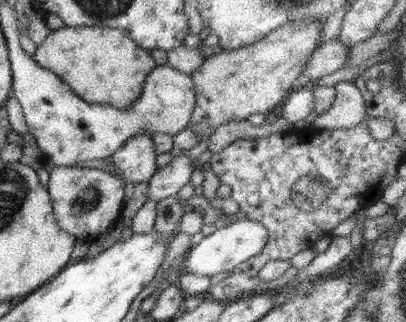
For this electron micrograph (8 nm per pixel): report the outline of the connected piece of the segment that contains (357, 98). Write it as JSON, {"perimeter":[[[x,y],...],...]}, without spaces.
{"perimeter":[[[340,81],[335,86],[335,102],[325,115],[319,116],[311,128],[329,132],[354,128],[368,119],[365,98],[354,82]]]}

